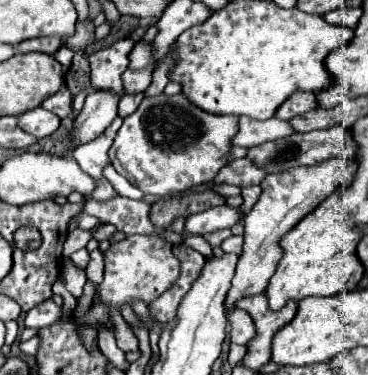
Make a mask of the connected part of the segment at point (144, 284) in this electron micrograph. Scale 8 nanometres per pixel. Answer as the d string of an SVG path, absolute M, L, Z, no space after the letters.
M128 235L124 241L110 245L104 255L106 271L104 281L100 285L100 299L102 305L94 303L90 313L86 313L84 321L88 325L108 323L106 307L120 307L120 303L130 303L132 299L142 299L146 303L154 301L160 293L164 293L176 279L178 279L178 259L172 255L172 245L158 239L158 237L144 237L144 235Z

